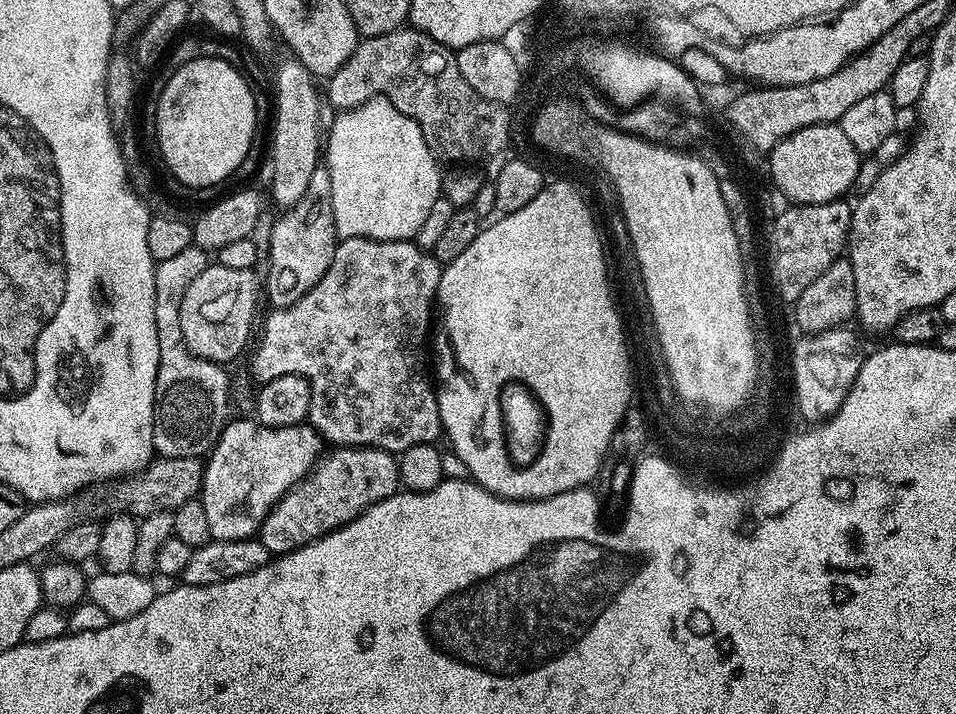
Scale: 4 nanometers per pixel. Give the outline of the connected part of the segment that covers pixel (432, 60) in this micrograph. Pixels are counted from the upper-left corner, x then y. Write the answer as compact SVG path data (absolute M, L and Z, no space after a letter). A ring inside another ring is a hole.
M405 26L396 29L394 32L387 32L381 36L369 36L361 39L357 43L354 54L350 54L348 61L342 65L335 74L327 77L328 92L326 88L326 100L336 107L336 110L347 110L357 108L372 100L376 95L383 96L385 100L389 100L398 110L402 110L402 114L406 114L410 118L414 118L414 122L418 122L418 126L422 130L422 134L426 138L426 142L430 146L432 153L441 161L444 160L480 160L483 156L496 156L508 144L508 111L509 109L503 104L495 104L486 98L482 98L482 94L478 94L478 90L474 90L466 83L466 78L462 78L462 73L458 70L458 62L456 61L456 52L451 48L447 48L445 44L439 44L434 38L430 38L426 33L420 32L418 29Z

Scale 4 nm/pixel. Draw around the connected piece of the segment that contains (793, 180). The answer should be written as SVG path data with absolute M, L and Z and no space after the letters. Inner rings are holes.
M834 123L810 124L782 138L767 153L766 160L766 172L775 185L775 191L788 202L796 196L791 203L799 204L801 200L830 202L841 199L845 195L844 191L855 185L862 156L854 146L850 146L850 138L842 134L839 123Z

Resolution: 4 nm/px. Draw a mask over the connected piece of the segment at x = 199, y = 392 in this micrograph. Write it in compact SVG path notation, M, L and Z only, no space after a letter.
M198 247L182 250L174 258L159 261L154 274L154 322L158 330L158 378L154 410L153 449L170 458L207 457L229 419L228 368L198 358L186 346L180 321L182 300L190 282L202 274L210 263L209 253Z

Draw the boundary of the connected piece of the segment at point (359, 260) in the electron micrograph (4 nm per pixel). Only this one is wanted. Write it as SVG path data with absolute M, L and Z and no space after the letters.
M361 236L341 239L330 270L322 274L322 282L302 294L294 306L269 311L252 356L255 383L262 385L284 374L305 376L312 385L307 423L327 443L329 440L329 445L381 448L383 452L399 454L410 450L410 446L436 444L444 427L430 371L430 348L424 343L430 340L428 323L434 320L441 271L435 255L412 240L371 240Z

